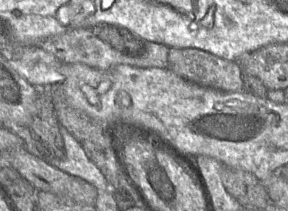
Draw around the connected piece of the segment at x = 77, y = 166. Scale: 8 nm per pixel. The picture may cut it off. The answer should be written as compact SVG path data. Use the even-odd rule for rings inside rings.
M60 126L60 133L65 146L65 155L61 159L45 160L59 170L85 180L98 190L109 190L108 181L87 157L81 143L63 126Z

